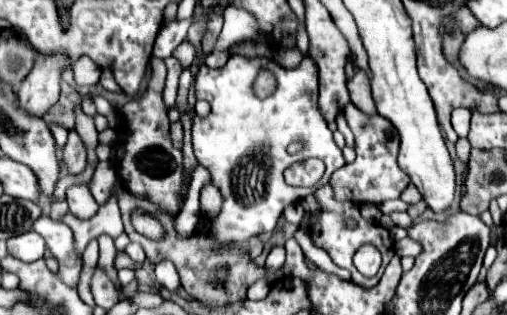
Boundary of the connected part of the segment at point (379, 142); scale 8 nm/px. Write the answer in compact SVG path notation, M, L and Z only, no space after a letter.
M352 103L348 105L348 109L344 109L344 115L346 115L348 127L356 137L356 161L350 165L344 165L332 175L330 183L332 187L336 187L336 197L348 199L358 205L364 205L364 203L378 205L386 199L398 199L410 183L408 175L396 163L398 145L400 145L398 131L392 127L388 119L380 115L364 115L360 109L352 107Z

